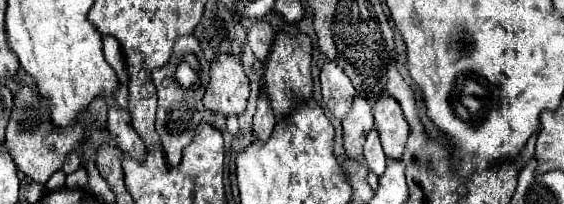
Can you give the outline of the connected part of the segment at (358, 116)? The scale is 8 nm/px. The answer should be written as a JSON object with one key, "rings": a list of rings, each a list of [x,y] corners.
{"rings":[[[356,91],[352,109],[350,113],[342,119],[344,127],[344,149],[346,155],[352,159],[362,159],[362,143],[366,135],[374,127],[374,117],[372,117],[372,107],[368,105],[366,93]]]}

